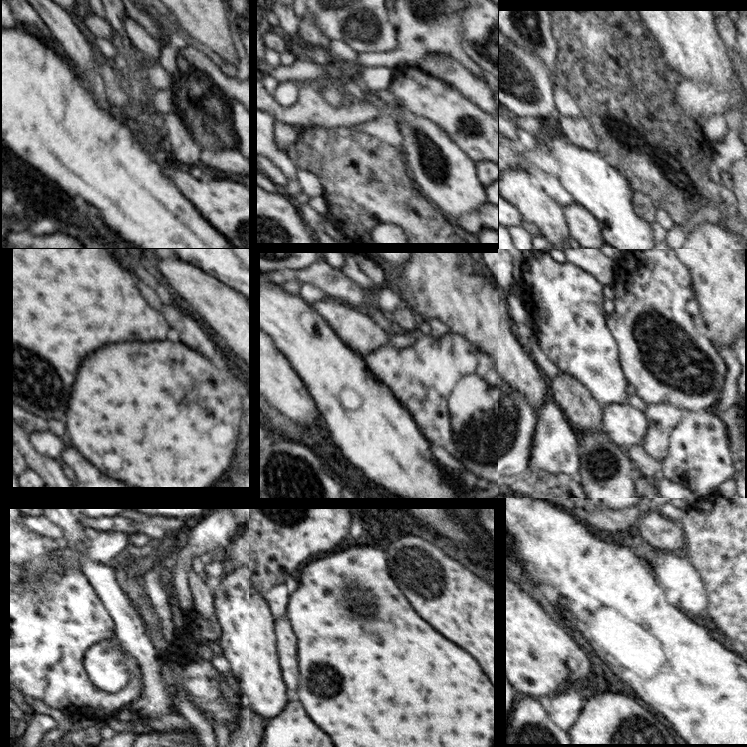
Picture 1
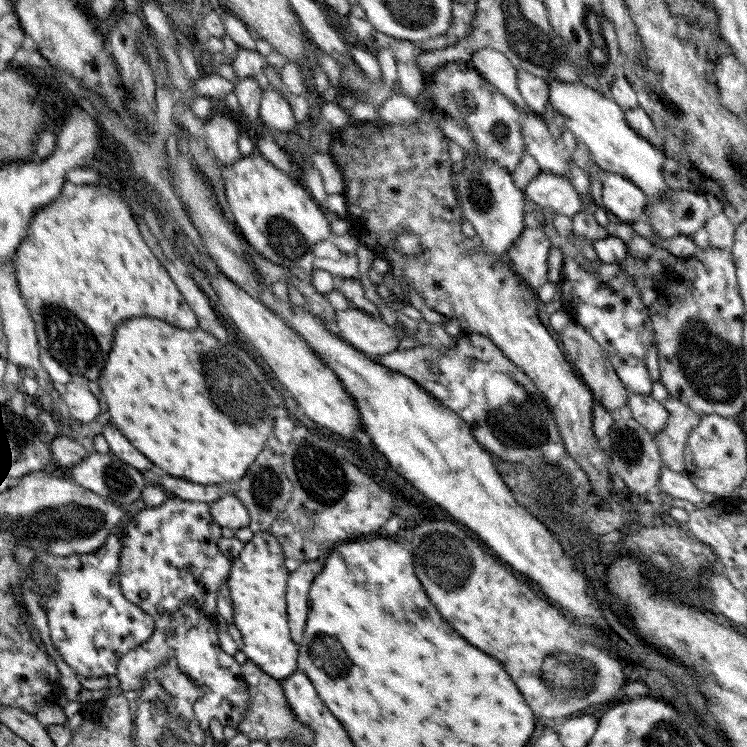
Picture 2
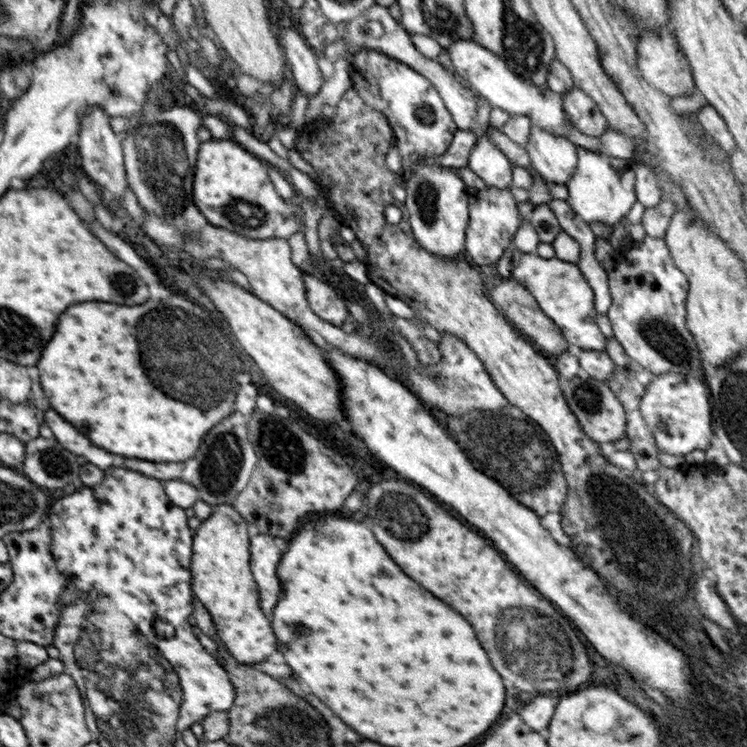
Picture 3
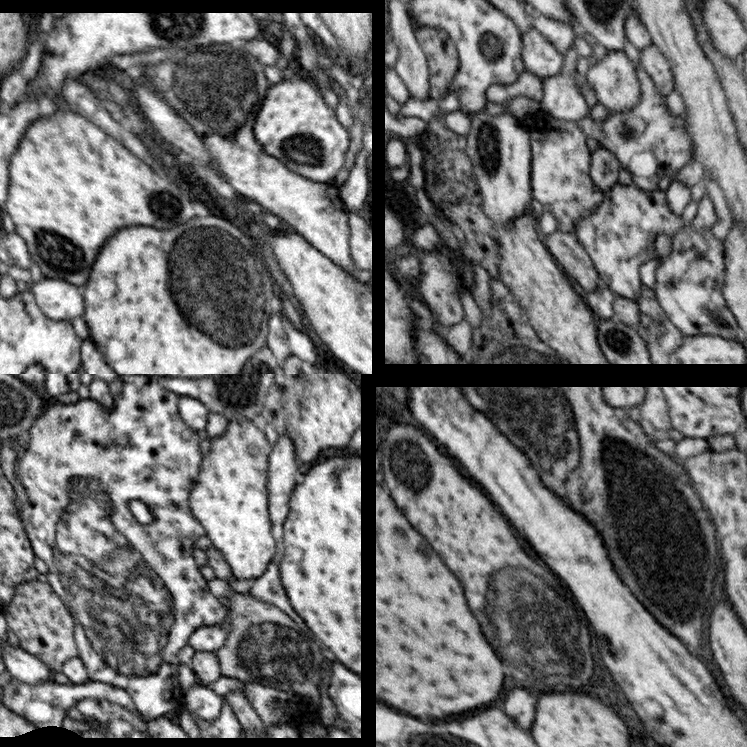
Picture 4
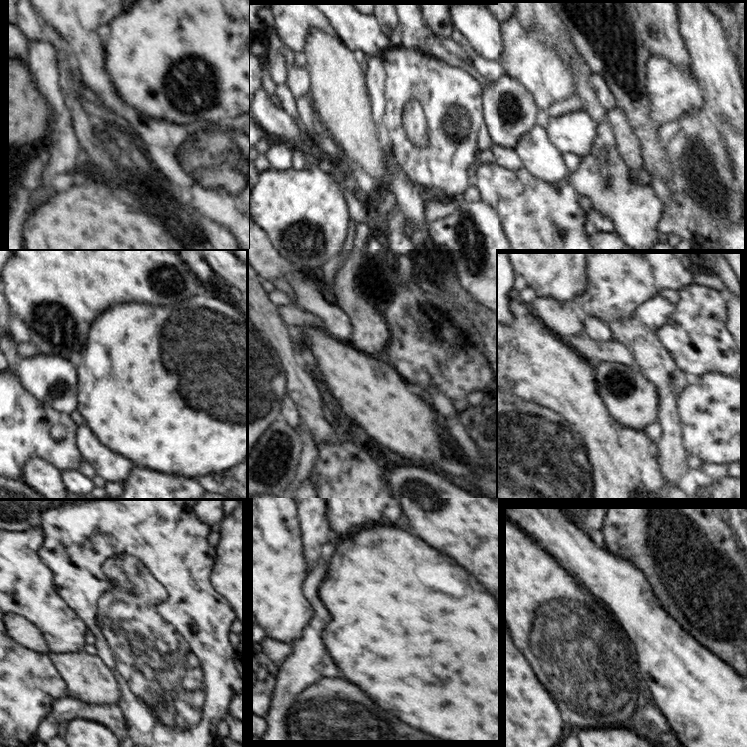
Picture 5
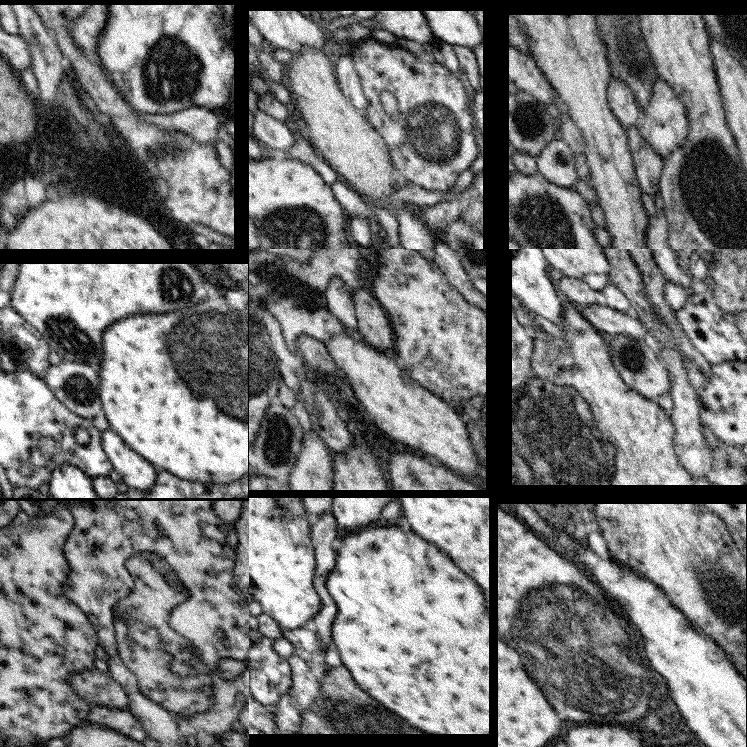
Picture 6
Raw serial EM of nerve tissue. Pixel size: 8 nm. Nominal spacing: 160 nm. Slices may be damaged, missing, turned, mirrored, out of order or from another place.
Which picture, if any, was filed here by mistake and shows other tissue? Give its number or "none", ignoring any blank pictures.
none

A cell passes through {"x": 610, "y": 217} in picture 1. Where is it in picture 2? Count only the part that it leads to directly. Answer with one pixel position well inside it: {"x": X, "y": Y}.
{"x": 602, "y": 124}

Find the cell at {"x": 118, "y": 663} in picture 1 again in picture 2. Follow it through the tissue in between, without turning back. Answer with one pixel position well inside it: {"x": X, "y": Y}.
{"x": 178, "y": 680}

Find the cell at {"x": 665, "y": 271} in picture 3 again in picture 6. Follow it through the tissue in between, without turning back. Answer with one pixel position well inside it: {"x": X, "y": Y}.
{"x": 714, "y": 332}

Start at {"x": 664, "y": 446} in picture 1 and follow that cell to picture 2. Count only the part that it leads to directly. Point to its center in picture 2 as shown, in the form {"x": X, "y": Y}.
{"x": 681, "y": 422}

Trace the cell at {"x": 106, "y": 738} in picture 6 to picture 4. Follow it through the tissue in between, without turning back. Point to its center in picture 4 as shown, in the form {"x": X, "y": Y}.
{"x": 23, "y": 667}

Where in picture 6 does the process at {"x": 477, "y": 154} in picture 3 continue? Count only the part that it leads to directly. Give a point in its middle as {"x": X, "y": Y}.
{"x": 557, "y": 163}

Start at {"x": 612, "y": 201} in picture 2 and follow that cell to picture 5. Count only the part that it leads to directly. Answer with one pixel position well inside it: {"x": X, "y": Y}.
{"x": 574, "y": 132}

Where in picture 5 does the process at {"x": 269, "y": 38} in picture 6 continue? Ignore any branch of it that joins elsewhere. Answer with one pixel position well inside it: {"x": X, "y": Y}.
{"x": 294, "y": 15}

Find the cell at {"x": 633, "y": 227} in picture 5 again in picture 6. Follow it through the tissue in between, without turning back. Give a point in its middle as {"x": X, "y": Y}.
{"x": 658, "y": 248}

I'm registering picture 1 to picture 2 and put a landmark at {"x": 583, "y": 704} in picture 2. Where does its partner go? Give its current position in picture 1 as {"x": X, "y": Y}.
{"x": 561, "y": 697}

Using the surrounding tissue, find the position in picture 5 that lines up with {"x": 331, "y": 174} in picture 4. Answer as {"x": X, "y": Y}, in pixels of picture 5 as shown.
{"x": 324, "y": 251}

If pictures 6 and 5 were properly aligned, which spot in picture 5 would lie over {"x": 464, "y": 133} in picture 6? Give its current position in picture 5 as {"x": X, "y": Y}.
{"x": 476, "y": 129}

